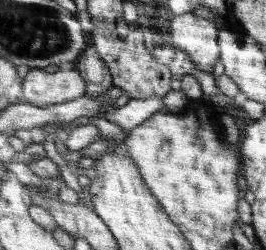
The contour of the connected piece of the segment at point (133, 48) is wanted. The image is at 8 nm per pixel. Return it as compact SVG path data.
M135 24L135 27L136 30L130 32L124 38L119 37L115 30L109 31L108 29L95 27L91 33L92 46L107 64L112 78L112 86L118 87L131 100L145 100L152 97L163 98L168 91L172 90L170 69L165 64L158 63L147 51L143 44L141 26Z

